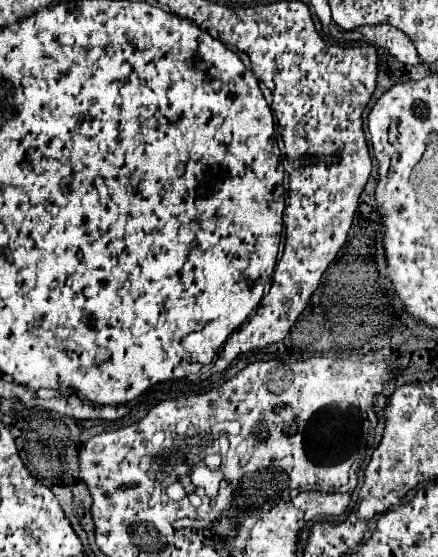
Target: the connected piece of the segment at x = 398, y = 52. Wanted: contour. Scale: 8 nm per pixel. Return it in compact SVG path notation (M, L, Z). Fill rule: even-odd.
M384 23L374 25L374 27L366 25L364 27L364 41L374 43L376 47L388 49L402 63L412 63L412 65L422 63L422 59L416 53L416 47L408 39L408 35L392 25L384 25Z

